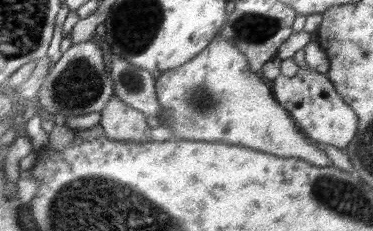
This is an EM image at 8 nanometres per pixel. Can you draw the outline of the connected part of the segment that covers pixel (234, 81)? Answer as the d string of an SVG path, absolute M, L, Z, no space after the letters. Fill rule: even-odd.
M219 35L183 66L165 70L156 79L155 90L163 109L159 120L177 139L225 140L279 157L302 158L314 166L333 166L325 151L300 132L289 112L275 100L270 83L249 68L237 46Z

